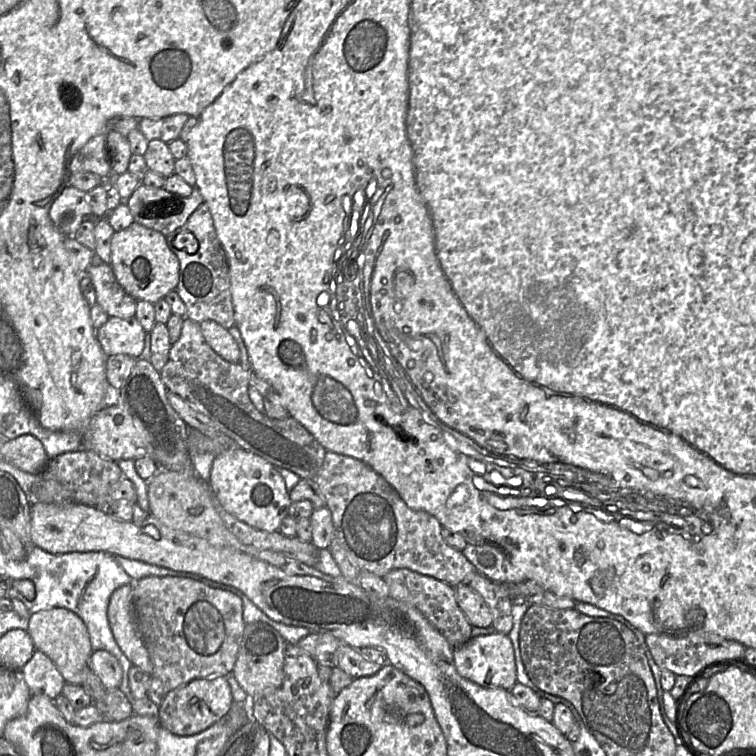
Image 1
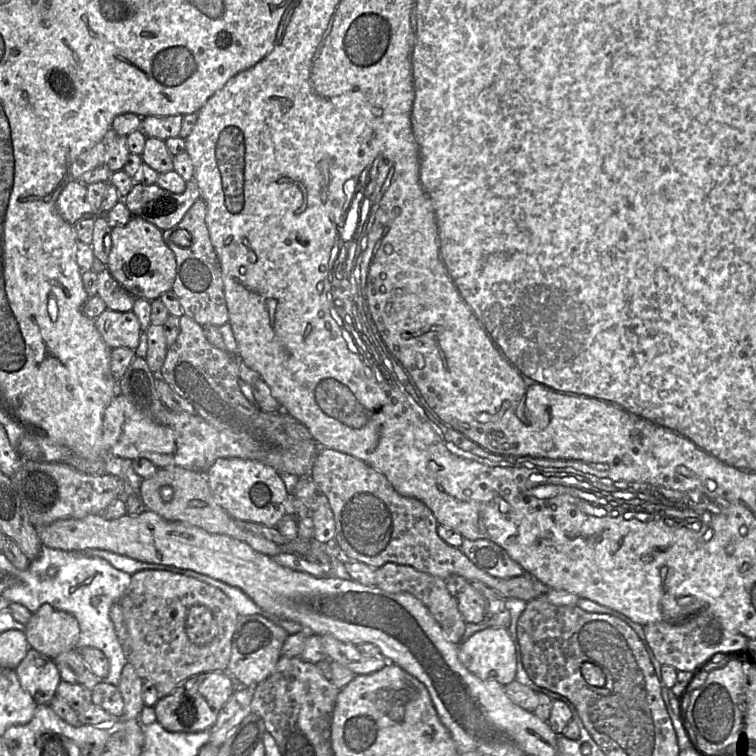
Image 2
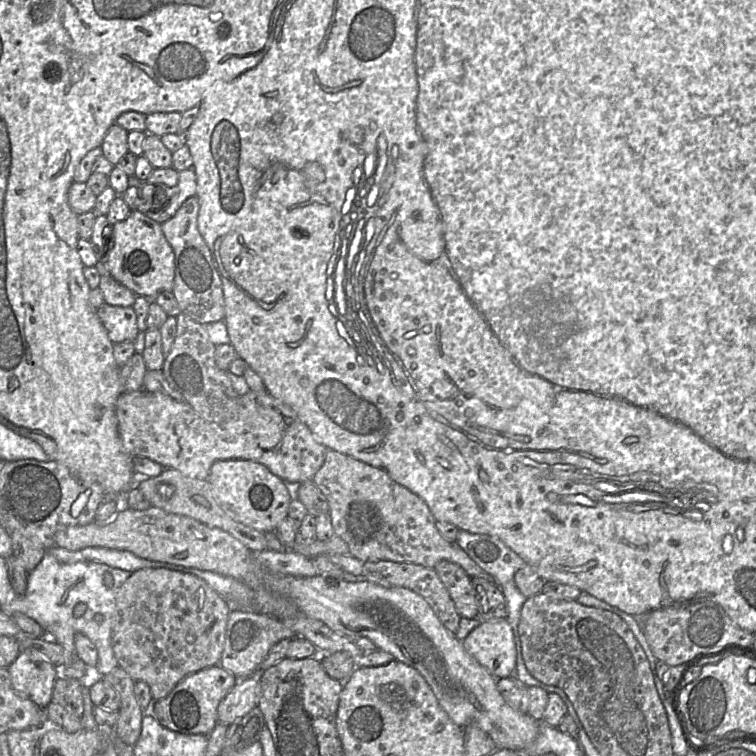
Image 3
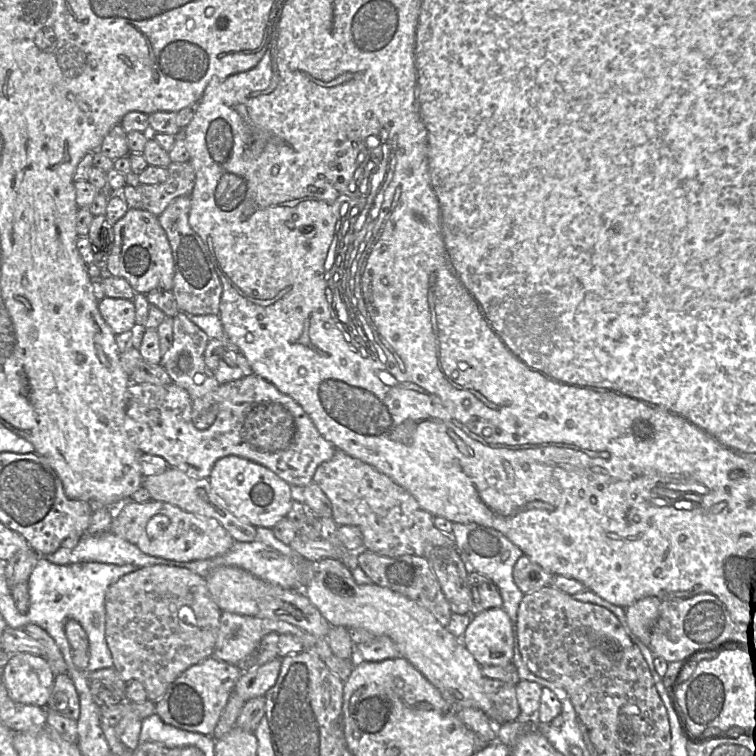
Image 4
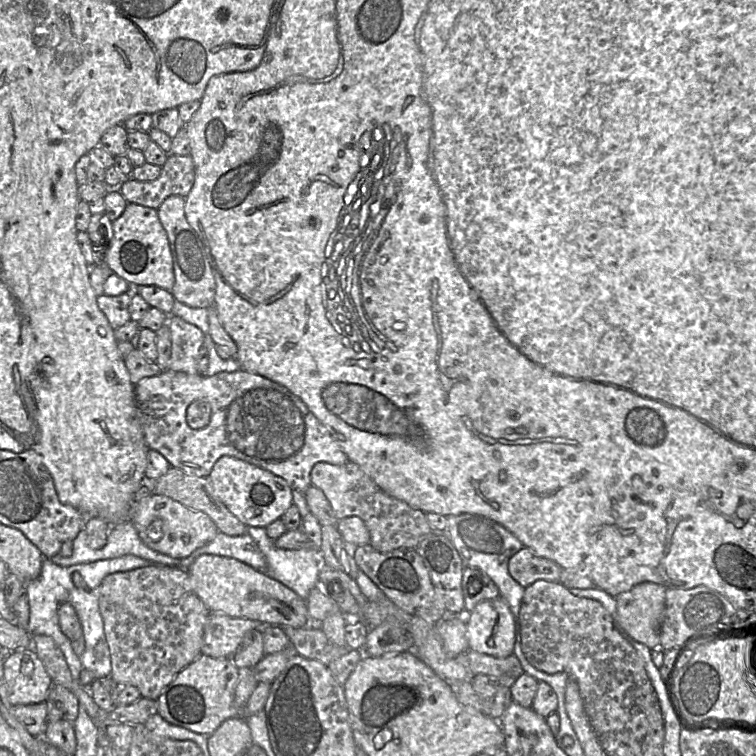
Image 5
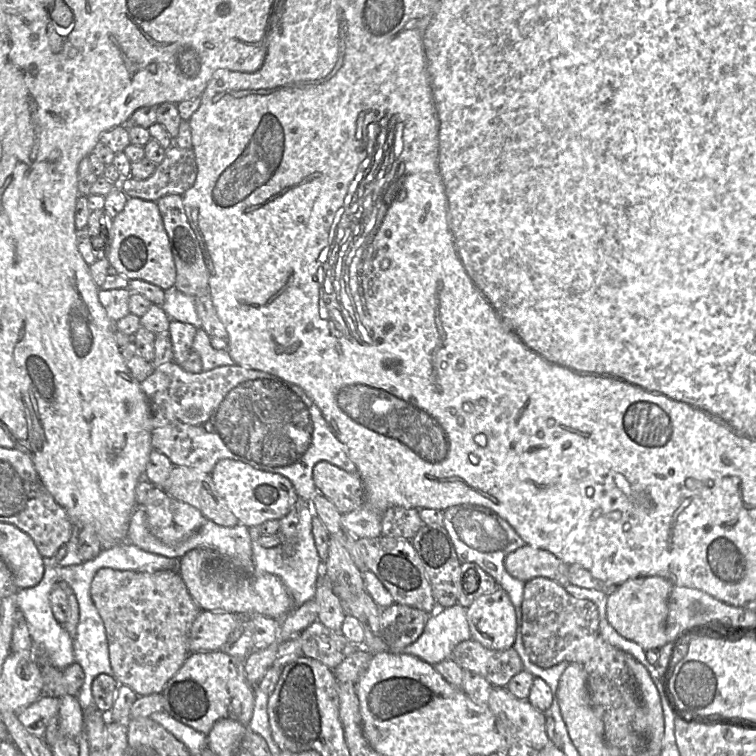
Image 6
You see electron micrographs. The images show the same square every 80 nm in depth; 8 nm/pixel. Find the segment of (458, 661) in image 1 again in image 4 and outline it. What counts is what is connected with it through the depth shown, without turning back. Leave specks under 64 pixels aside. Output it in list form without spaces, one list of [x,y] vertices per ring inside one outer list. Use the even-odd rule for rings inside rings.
[[[503,608],[475,615],[466,629],[463,643],[481,666],[506,666],[513,661],[511,619]]]

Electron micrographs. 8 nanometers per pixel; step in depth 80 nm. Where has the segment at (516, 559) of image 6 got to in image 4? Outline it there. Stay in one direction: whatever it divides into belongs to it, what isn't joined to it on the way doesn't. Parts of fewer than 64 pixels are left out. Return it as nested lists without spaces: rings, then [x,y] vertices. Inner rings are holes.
[[[524,554],[515,563],[512,575],[515,584],[524,595],[550,585],[554,576]]]

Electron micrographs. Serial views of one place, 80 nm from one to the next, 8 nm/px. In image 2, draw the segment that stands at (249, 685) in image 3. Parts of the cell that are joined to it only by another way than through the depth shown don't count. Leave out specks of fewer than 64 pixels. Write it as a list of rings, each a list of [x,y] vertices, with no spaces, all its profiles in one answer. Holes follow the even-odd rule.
[[[244,687],[234,690],[229,700],[220,710],[215,724],[210,728],[209,744],[221,747],[229,734],[245,717],[251,714],[251,701],[254,687]]]

